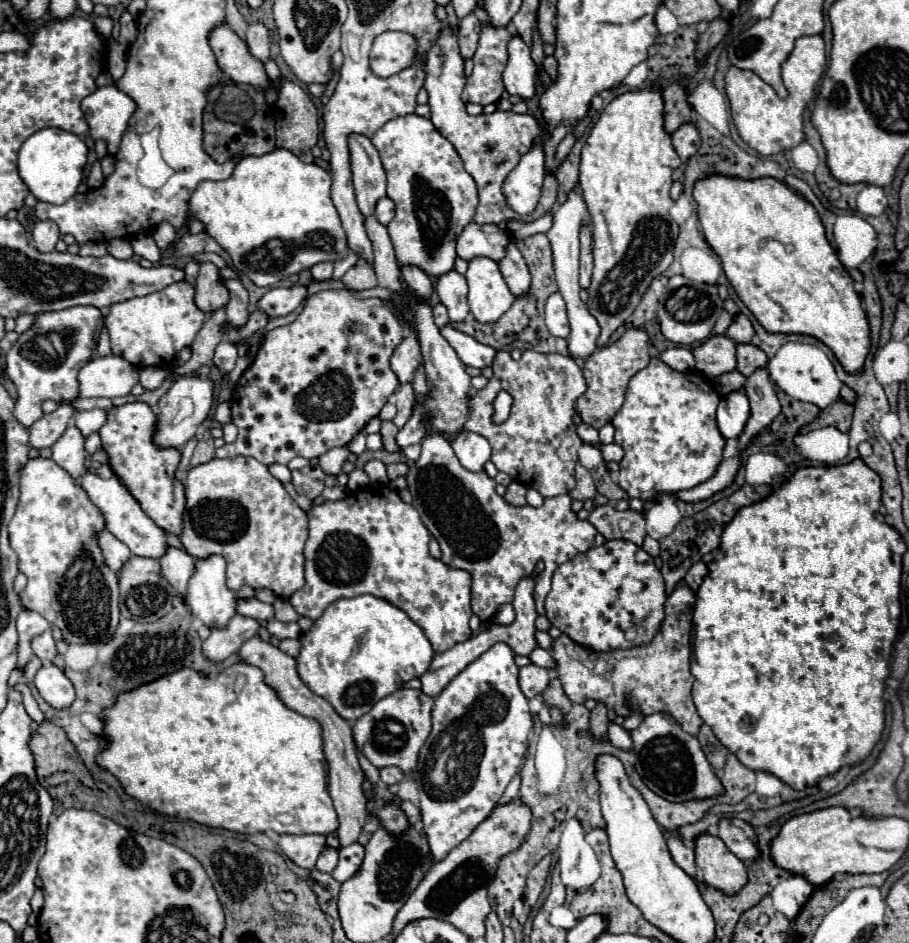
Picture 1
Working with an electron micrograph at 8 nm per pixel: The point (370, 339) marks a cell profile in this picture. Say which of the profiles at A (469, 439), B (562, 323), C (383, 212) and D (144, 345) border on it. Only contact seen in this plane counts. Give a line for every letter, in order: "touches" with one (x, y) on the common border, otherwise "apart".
A: apart
B: apart
C: apart
D: apart

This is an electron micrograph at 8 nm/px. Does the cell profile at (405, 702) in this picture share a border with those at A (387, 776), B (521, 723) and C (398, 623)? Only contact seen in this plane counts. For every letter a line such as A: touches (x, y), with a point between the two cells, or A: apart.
A: touches (397, 766)
B: touches (428, 735)
C: touches (376, 703)

